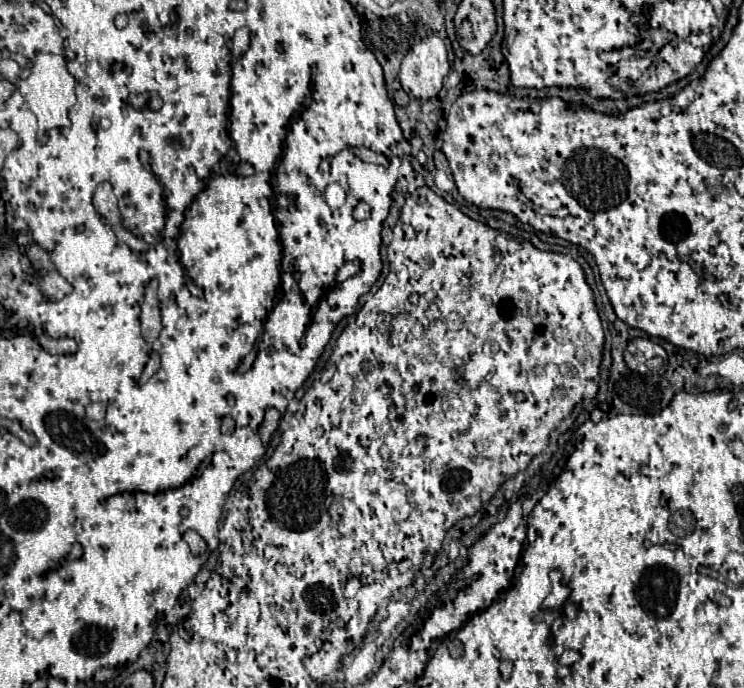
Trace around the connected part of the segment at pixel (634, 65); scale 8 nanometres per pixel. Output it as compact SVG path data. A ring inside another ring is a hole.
M626 61L626 63L618 63L614 69L616 69L616 73L620 75L620 77L624 77L624 79L632 79L632 81L636 81L640 75L644 75L646 71L648 71L648 67L652 65L652 61Z

